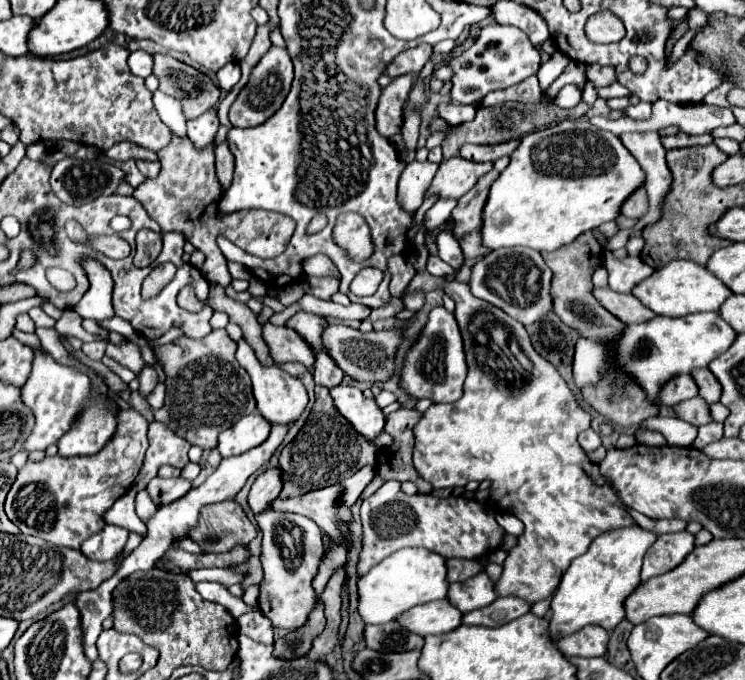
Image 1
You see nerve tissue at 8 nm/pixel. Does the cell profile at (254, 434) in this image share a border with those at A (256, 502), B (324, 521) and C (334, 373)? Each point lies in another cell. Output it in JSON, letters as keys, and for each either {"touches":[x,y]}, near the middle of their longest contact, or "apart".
{"A":"apart","B":"apart","C":"apart"}

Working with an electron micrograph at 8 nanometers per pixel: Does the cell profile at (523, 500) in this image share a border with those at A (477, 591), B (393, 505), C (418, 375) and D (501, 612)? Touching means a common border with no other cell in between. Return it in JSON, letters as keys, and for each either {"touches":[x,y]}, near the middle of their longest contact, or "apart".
{"A":{"touches":[495,590]},"B":{"touches":[490,507]},"C":{"touches":[463,385]},"D":{"touches":[518,596]}}

